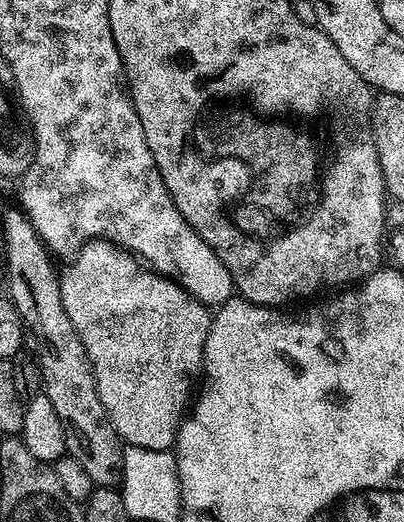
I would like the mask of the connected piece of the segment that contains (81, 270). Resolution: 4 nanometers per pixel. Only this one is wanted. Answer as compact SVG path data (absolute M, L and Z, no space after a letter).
M104 240L87 242L77 251L70 262L73 263L66 270L62 269L59 274L63 308L67 312L67 316L71 316L71 324L75 324L75 328L79 332L79 340L83 340L83 348L87 348L87 356L91 360L91 368L95 372L99 400L103 404L103 408L107 412L115 432L121 437L125 446L169 450L177 441L177 430L181 427L181 423L186 417L187 407L191 402L191 395L194 393L195 387L203 374L205 341L207 340L207 332L213 323L210 307L203 305L194 294L186 292L172 278L167 278L164 274L157 273L156 270L148 265L142 264L134 255L124 250L123 247L118 246L115 242L106 242Z

